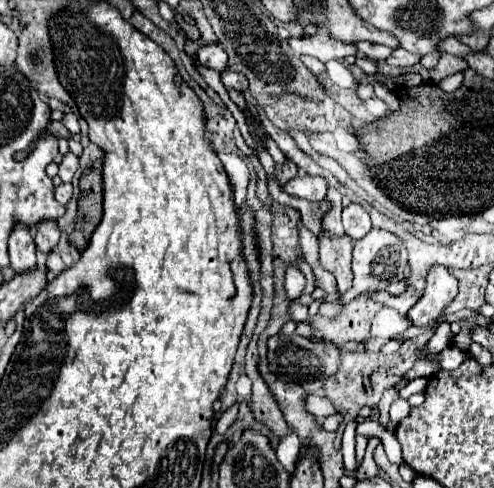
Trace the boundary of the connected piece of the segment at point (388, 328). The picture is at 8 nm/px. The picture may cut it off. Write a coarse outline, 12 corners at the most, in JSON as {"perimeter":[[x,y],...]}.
{"perimeter":[[384,306],[374,316],[368,351],[375,343],[387,343],[410,326],[397,310]]}

